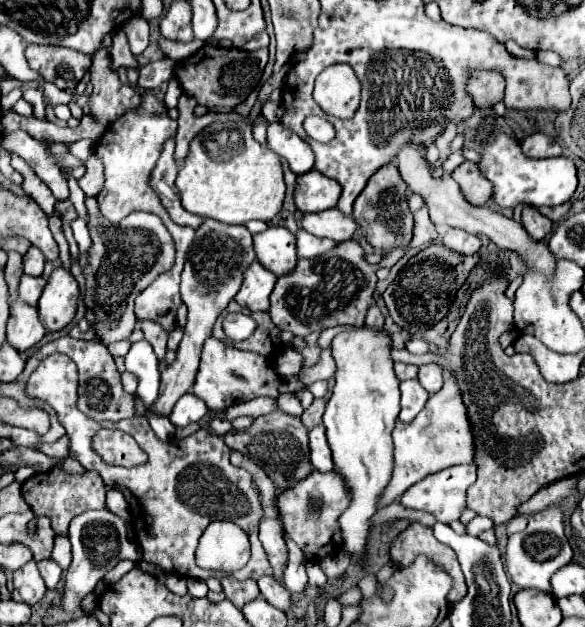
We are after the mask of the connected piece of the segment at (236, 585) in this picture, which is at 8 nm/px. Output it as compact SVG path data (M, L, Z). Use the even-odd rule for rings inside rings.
M226 576L220 580L222 590L230 602L234 602L236 608L242 608L246 602L252 602L260 596L260 590L254 580L236 580L232 576Z

